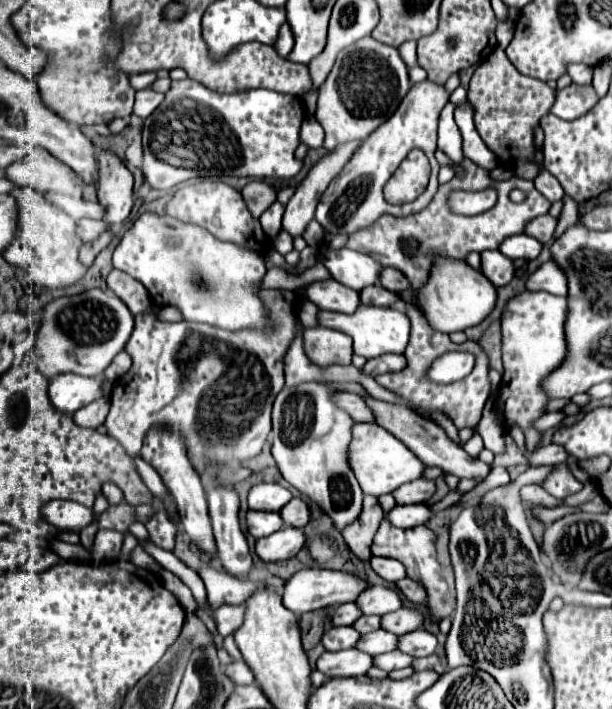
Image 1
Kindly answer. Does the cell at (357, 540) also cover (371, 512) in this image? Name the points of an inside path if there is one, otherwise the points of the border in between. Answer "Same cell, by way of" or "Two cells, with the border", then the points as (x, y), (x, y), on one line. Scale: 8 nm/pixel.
Same cell, by way of (369, 527)

